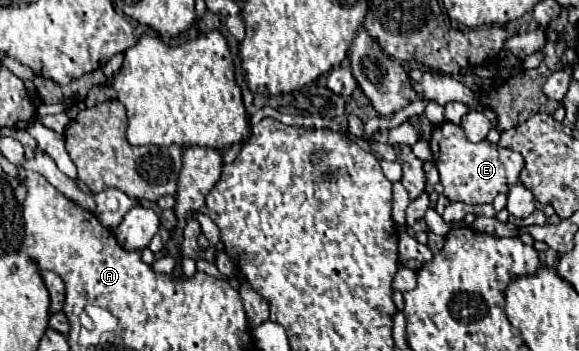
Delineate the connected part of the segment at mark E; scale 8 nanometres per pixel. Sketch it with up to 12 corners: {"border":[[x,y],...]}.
{"border":[[449,121],[433,129],[433,161],[449,201],[493,203],[525,165]]}

